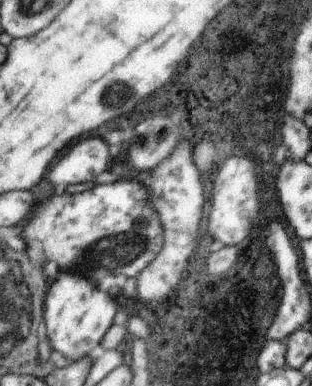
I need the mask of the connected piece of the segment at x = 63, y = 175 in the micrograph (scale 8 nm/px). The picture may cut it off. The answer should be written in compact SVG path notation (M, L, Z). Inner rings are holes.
M86 139L70 147L46 177L50 183L66 189L70 183L80 185L84 181L92 181L100 173L106 173L110 163L112 155L108 153L104 139Z

